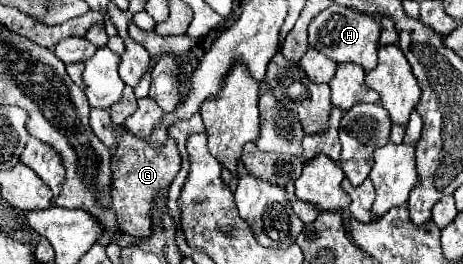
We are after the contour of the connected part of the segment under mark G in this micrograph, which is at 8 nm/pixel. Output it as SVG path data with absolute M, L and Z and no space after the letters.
M124 133L112 157L112 209L116 211L116 219L120 229L126 235L146 239L154 233L152 227L152 205L154 199L166 191L180 171L182 157L176 149L176 141L168 137L164 147L152 147L146 139L136 139L132 133Z

